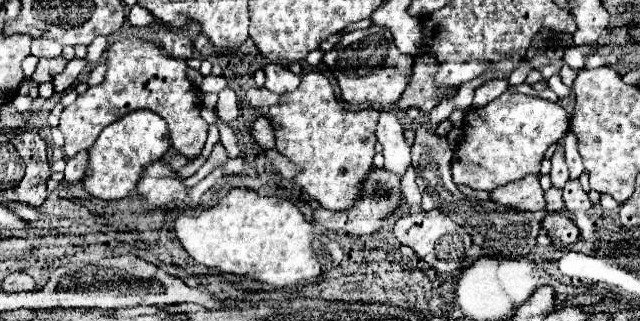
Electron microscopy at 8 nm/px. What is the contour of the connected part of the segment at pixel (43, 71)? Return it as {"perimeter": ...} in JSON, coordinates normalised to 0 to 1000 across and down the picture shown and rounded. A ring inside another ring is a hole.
{"perimeter":[[[91,174],[91,181],[66,181],[66,187],[59,193],[59,206],[56,206],[56,224],[53,224],[50,237],[53,237],[53,249],[56,249],[59,262],[78,255],[78,249],[84,249],[88,231],[94,231],[94,224],[100,218],[103,199],[106,199],[106,193],[103,193],[97,174]]]}

